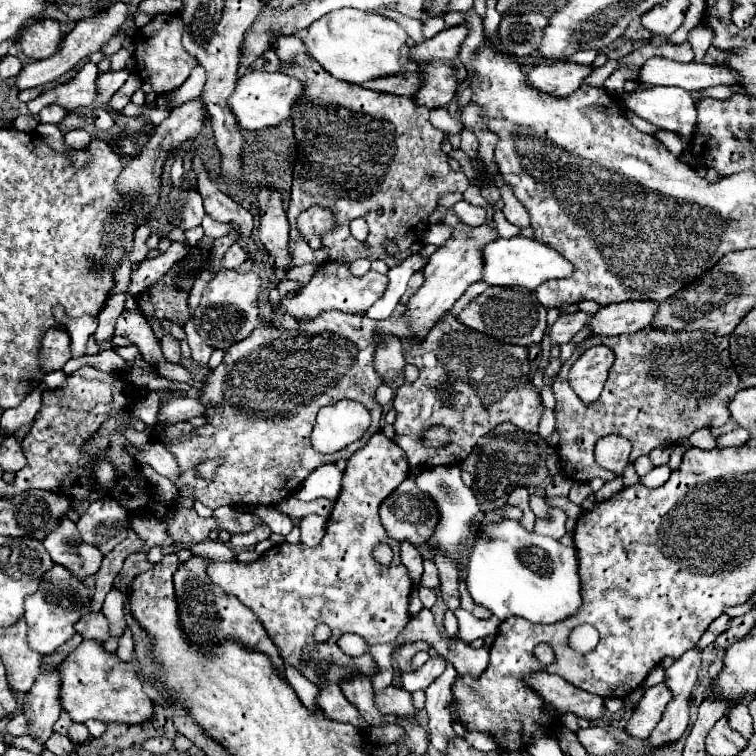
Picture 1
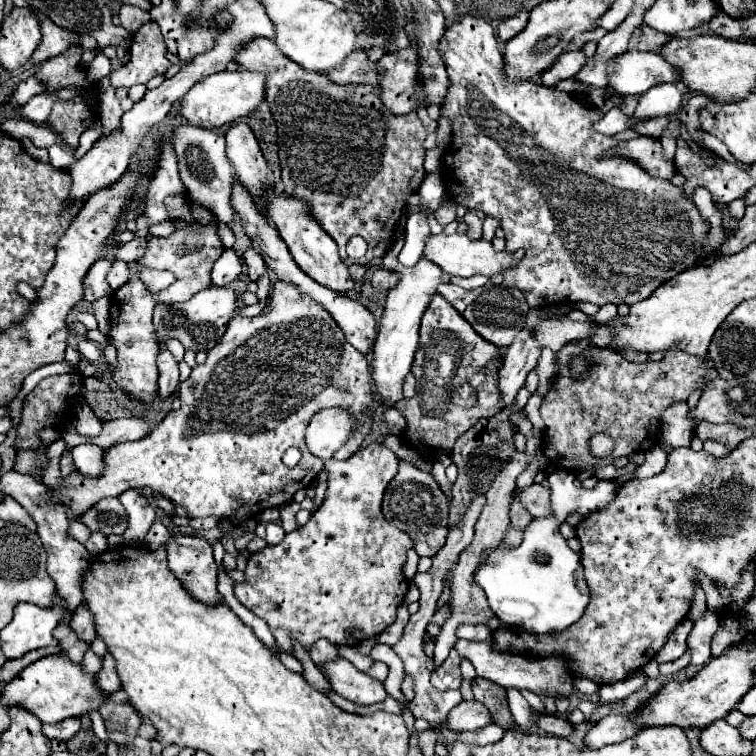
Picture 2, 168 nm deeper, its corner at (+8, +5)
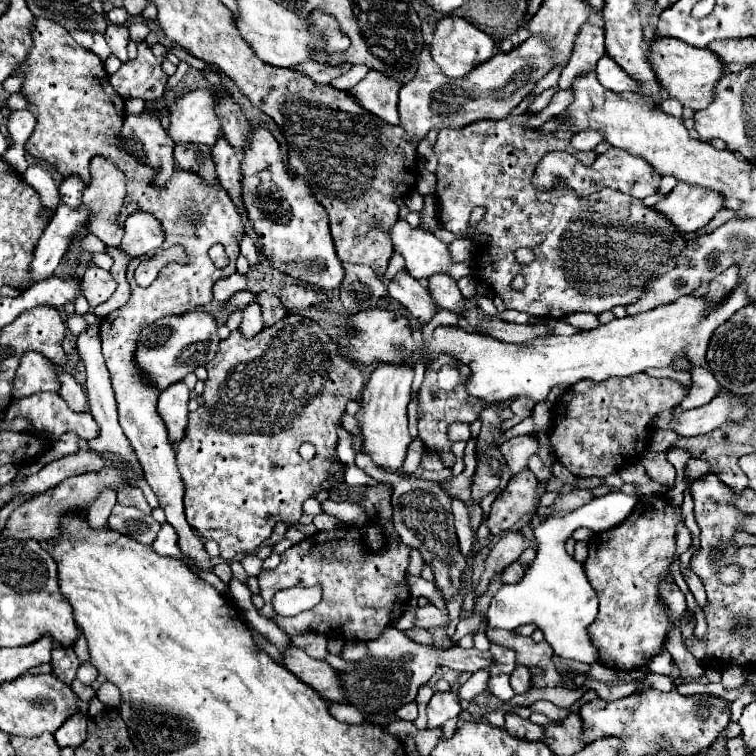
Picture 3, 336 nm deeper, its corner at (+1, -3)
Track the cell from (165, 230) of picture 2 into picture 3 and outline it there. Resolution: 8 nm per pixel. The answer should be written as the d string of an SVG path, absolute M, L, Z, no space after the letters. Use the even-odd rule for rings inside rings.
M133 211L125 219L125 237L121 241L121 249L125 249L131 257L151 253L159 249L165 241L165 231L159 219L155 219L147 211Z

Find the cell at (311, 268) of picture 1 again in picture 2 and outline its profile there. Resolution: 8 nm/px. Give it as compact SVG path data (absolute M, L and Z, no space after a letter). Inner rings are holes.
M276 281L272 301L260 315L236 315L228 321L226 333L218 345L208 351L206 363L196 365L190 379L180 383L180 401L182 407L178 411L170 411L142 441L106 449L104 469L98 477L88 479L82 477L82 473L72 471L68 477L62 477L62 485L58 489L48 491L54 503L62 503L66 507L68 519L84 515L104 497L118 497L132 487L150 487L182 505L188 519L216 517L238 527L248 519L254 519L264 509L290 503L294 493L310 487L324 469L324 461L312 455L304 441L306 427L314 413L328 407L340 407L360 421L360 427L356 427L352 437L334 453L334 459L348 459L354 455L372 427L372 419L366 415L366 407L372 403L372 381L366 357L360 355L360 351L350 349L344 333L316 301L300 297L294 285L286 285L282 281ZM288 447L298 447L302 451L302 459L294 469L288 469L282 463L282 455Z

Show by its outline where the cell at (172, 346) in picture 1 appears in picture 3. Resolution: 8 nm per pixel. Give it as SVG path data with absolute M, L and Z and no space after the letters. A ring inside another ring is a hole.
M177 381L169 385L161 395L157 403L157 411L165 421L165 427L169 431L171 441L179 441L187 427L187 401L189 401L189 389L183 381Z

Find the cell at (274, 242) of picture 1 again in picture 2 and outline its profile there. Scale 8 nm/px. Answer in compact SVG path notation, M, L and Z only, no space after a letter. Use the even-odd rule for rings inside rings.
M238 121L230 125L224 137L226 137L226 155L234 165L238 179L254 195L260 213L264 213L266 205L262 195L266 193L266 185L270 183L270 167L260 151L260 145L252 129L244 121Z

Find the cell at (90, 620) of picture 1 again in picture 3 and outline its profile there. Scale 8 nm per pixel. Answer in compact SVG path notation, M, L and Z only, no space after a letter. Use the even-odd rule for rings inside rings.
M55 647L53 649L53 657L51 657L51 665L53 665L53 673L67 685L71 685L71 681L75 679L75 673L79 669L79 659L75 655L73 649L65 649L65 647Z

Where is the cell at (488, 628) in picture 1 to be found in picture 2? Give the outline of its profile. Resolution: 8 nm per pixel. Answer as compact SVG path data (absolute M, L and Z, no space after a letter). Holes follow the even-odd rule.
M452 649L448 659L432 673L430 683L434 685L434 689L438 691L448 691L448 689L460 689L462 683L462 675L460 670L460 657L458 653Z

